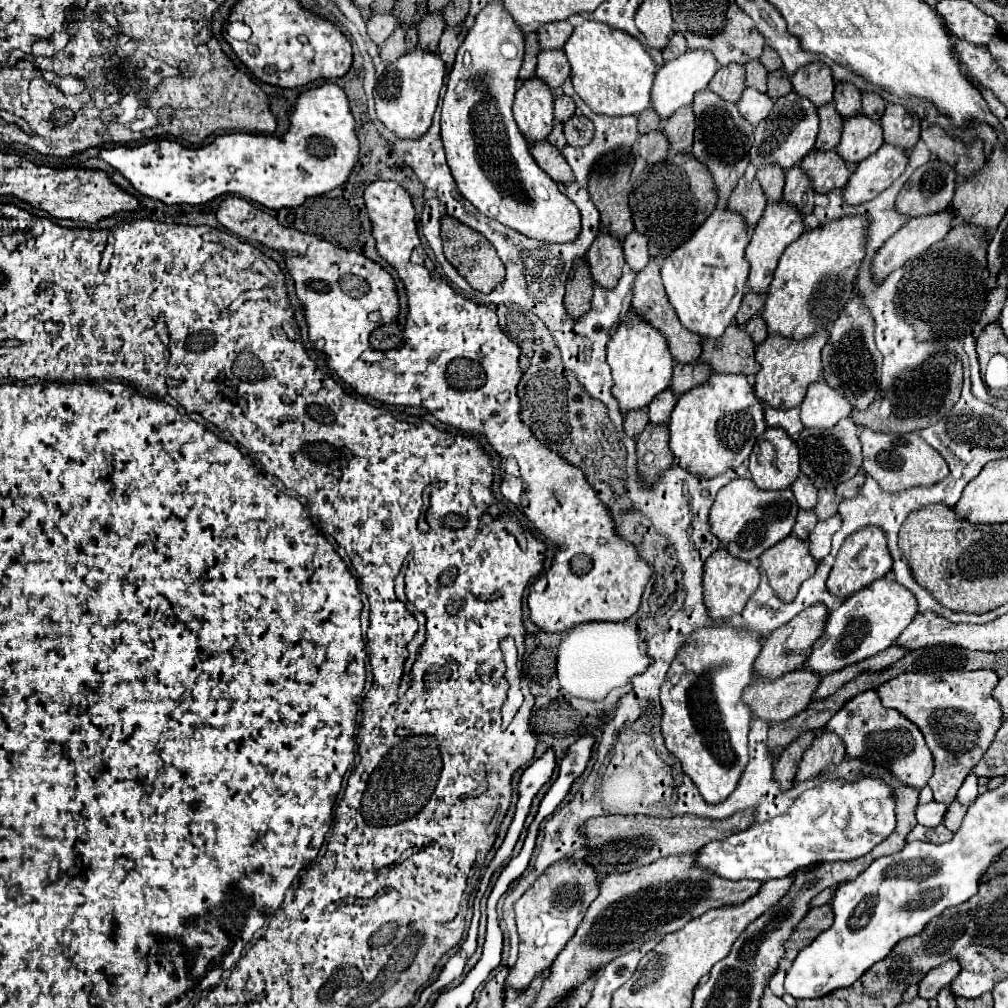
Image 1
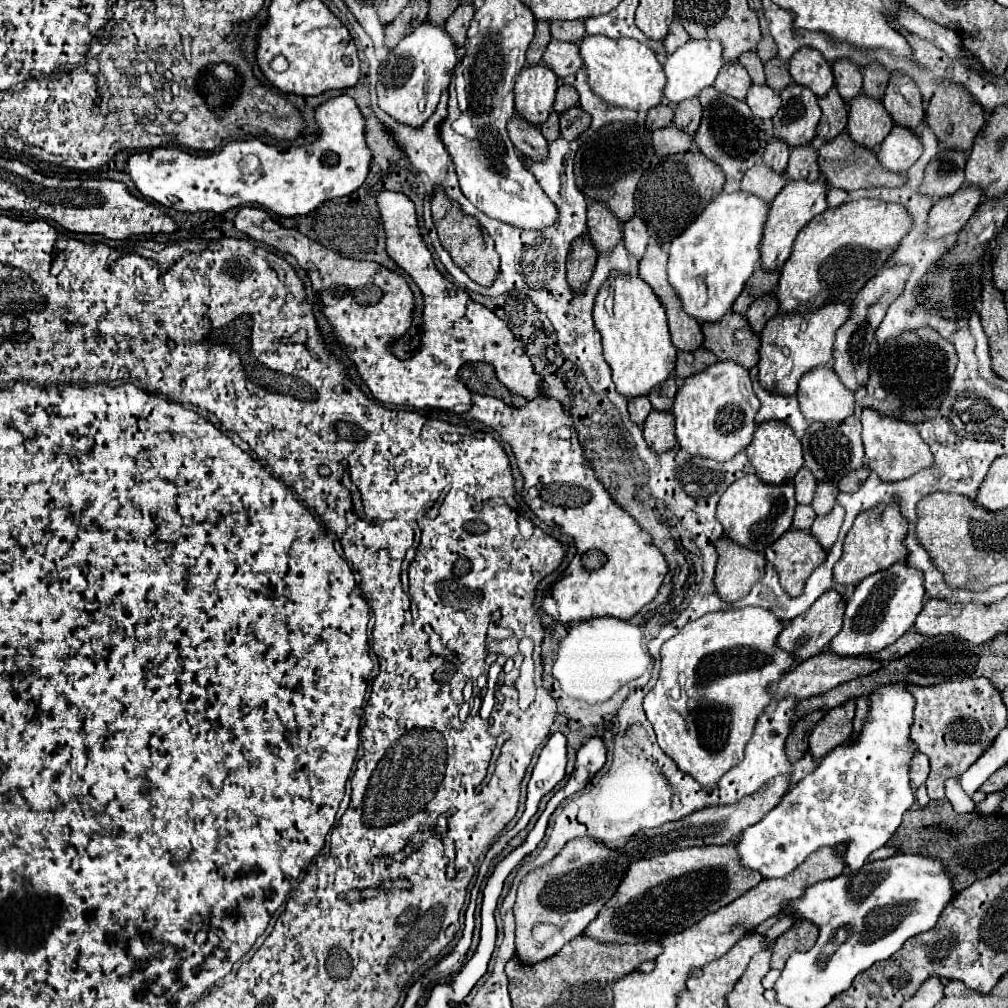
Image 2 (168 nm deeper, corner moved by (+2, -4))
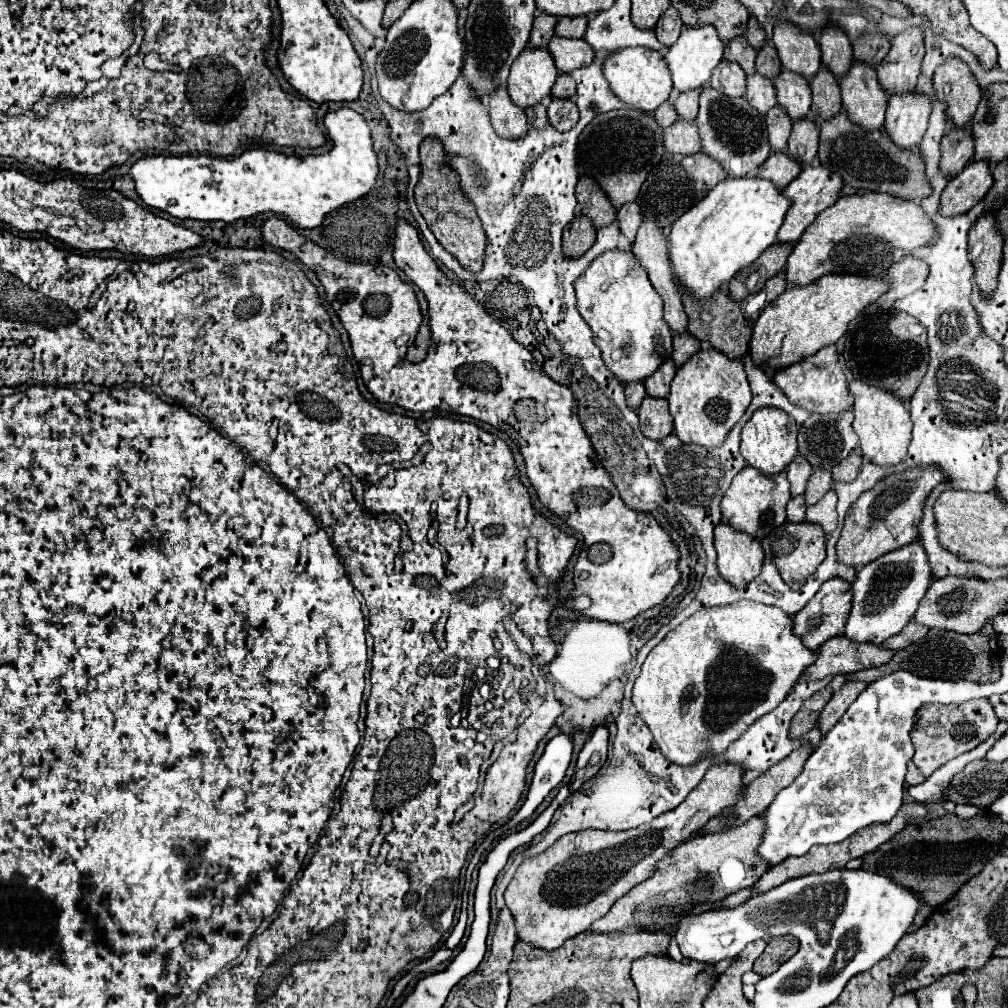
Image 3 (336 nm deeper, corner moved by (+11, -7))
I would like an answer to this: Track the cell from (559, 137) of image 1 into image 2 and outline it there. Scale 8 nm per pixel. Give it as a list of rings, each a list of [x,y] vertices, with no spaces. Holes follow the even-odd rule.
[[[550,113],[550,117],[540,125],[542,135],[546,137],[546,141],[554,141],[560,137],[560,127],[558,127],[558,113]]]

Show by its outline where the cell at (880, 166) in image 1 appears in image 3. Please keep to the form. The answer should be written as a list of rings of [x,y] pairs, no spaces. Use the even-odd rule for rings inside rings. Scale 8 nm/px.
[[[917,92],[909,96],[891,96],[885,118],[885,132],[891,142],[903,150],[915,150],[927,130],[929,112],[929,98]]]

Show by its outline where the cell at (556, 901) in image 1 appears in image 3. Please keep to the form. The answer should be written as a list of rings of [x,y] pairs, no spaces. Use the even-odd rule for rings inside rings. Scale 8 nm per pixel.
[[[733,764],[713,766],[677,808],[657,816],[657,820],[641,828],[625,832],[581,830],[565,834],[543,854],[525,858],[505,890],[505,904],[515,918],[519,940],[541,950],[555,950],[565,940],[585,932],[635,884],[649,878],[657,860],[689,840],[709,818],[739,800],[743,792],[741,772],[743,770]]]

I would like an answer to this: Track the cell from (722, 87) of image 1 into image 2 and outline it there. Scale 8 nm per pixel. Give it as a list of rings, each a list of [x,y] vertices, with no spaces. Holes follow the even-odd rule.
[[[734,61],[734,63],[724,63],[724,67],[720,69],[716,81],[714,81],[714,87],[726,95],[732,95],[736,99],[744,99],[746,97],[746,91],[748,87],[752,85],[746,69]]]

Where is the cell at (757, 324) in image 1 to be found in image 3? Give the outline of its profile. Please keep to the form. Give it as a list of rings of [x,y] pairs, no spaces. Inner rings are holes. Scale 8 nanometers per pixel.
[[[779,272],[771,280],[767,280],[767,284],[763,288],[765,294],[767,294],[767,304],[771,304],[777,296],[781,296],[785,292],[785,288],[787,288],[787,284],[785,284],[785,274],[783,272]]]

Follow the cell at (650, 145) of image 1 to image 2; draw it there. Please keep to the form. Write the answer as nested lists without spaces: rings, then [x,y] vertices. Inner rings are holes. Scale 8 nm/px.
[[[668,125],[660,131],[654,131],[652,135],[652,143],[656,153],[660,155],[672,155],[672,153],[684,153],[690,149],[694,137],[684,133],[682,129],[678,129],[676,125]]]

